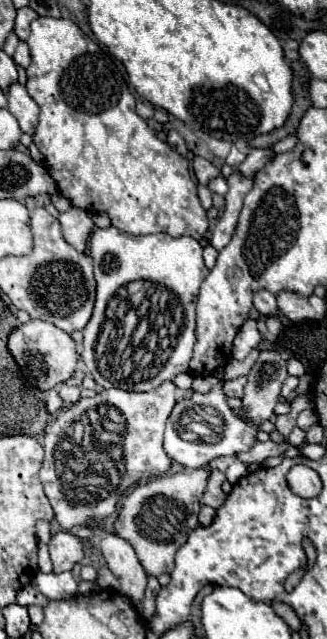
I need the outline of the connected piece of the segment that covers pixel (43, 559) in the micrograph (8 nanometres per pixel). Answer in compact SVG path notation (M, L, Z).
M38 544L38 570L43 573L52 572L52 562L49 558L49 554L44 554L44 544Z

